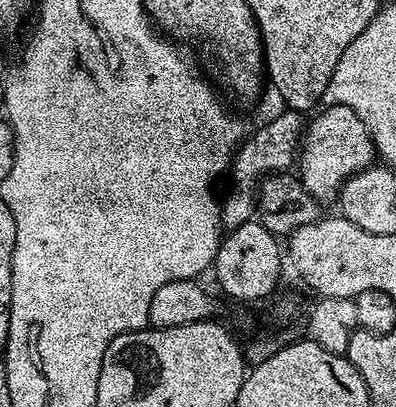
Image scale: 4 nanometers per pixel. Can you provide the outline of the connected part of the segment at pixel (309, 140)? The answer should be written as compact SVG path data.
M330 104L308 123L297 158L297 175L307 193L323 202L336 197L354 173L370 167L376 159L375 143L365 122L349 106Z

